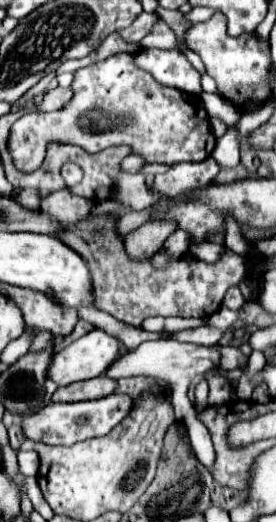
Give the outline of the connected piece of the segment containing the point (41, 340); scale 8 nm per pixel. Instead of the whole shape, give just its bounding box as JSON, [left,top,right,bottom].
[31,330,53,352]

